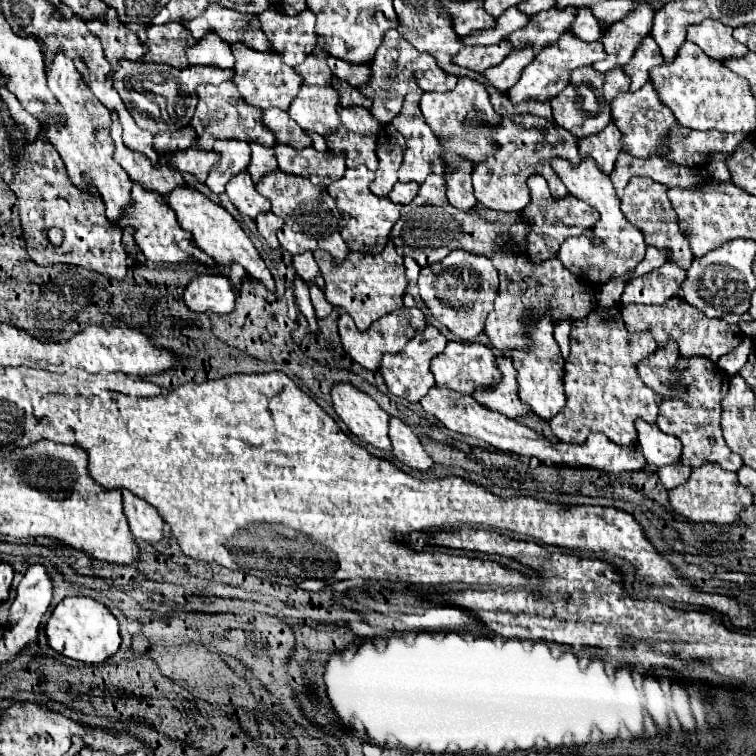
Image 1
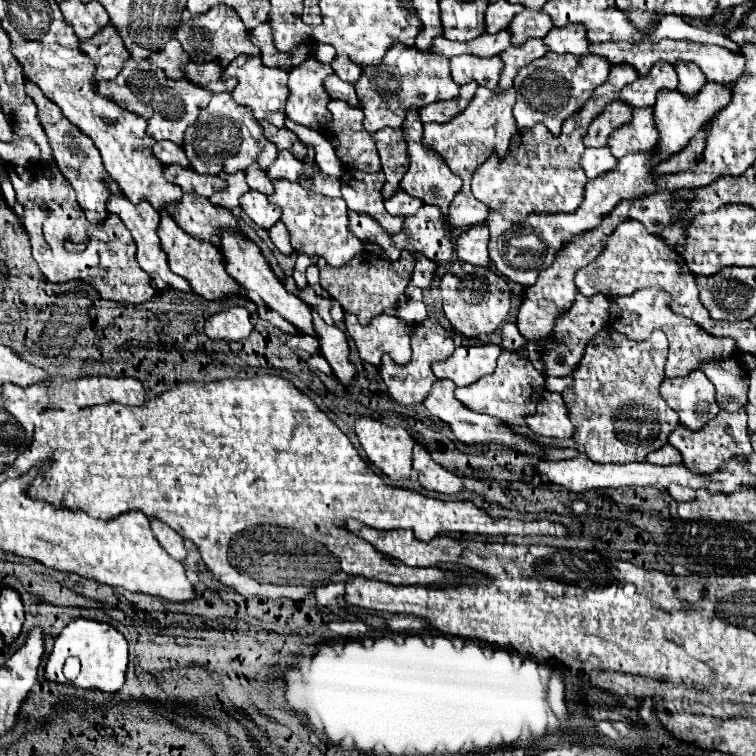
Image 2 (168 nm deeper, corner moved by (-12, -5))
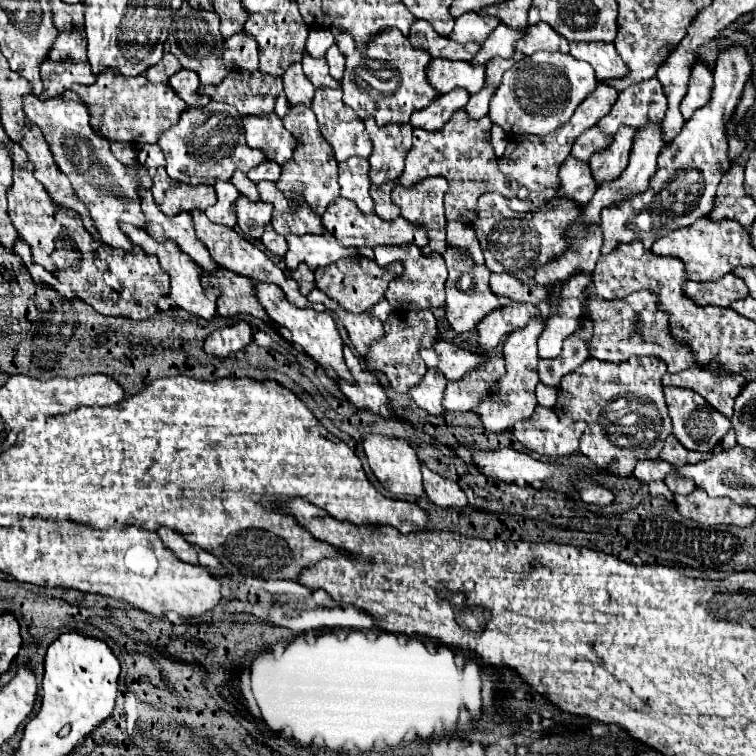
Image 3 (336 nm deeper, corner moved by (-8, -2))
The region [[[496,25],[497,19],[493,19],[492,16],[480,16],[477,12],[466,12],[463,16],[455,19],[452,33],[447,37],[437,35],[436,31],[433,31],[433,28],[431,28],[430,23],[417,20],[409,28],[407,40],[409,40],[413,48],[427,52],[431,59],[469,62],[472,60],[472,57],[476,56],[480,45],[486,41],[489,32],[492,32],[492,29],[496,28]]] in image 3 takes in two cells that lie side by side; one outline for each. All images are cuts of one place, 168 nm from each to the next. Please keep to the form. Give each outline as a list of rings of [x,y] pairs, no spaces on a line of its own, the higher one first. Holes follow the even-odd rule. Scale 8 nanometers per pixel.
[[[466,12],[455,19],[454,28],[449,37],[455,42],[482,45],[496,25],[497,19],[493,19],[492,16],[480,16],[477,12]]]
[[[422,20],[412,24],[407,40],[413,48],[427,52],[431,59],[469,62],[480,48],[478,44],[455,42],[450,37],[439,36],[430,23]]]

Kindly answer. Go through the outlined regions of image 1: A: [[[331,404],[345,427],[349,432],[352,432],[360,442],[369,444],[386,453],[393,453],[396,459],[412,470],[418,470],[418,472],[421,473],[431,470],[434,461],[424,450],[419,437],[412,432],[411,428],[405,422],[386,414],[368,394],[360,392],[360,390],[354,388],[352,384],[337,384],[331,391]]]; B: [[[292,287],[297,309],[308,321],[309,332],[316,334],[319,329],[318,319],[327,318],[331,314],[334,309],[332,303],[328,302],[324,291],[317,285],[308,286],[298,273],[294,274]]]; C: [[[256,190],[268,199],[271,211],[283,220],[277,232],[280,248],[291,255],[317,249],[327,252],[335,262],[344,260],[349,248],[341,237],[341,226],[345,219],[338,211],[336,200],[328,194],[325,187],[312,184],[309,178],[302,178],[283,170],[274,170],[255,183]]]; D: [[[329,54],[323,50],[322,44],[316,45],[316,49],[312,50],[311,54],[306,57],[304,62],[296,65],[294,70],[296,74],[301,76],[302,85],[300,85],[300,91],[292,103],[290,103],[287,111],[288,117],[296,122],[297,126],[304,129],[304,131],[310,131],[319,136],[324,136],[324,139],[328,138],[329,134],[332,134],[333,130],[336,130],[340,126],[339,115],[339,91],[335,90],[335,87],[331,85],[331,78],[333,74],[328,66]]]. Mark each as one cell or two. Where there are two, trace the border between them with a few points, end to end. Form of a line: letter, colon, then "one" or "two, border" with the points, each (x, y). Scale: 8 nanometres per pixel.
A: two, border (390, 417), (388, 420), (388, 437), (391, 451)
B: two, border (309, 286), (308, 295), (317, 319)
C: one
D: one

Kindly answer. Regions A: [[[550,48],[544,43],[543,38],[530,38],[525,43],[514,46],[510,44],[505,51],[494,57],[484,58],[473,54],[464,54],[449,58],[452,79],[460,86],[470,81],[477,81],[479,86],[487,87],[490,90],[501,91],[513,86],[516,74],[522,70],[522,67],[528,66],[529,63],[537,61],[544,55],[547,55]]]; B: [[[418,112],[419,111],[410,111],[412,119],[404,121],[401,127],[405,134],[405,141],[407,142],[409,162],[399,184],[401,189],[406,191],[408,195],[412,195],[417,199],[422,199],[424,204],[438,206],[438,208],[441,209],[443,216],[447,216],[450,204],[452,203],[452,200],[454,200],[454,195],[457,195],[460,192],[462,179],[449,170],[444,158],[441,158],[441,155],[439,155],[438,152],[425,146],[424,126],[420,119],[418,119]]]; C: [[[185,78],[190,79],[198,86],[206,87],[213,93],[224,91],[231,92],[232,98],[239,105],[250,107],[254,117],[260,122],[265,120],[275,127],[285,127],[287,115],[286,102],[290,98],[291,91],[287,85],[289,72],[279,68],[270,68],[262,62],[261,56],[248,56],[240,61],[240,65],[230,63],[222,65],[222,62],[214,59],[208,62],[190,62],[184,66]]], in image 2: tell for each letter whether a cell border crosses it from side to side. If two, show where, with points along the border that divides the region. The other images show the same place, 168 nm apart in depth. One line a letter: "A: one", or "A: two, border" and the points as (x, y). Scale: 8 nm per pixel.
A: two, border (500, 55), (499, 57), (504, 65), (499, 75), (497, 89)
B: one
C: two, border (226, 65), (223, 75), (225, 77), (232, 76), (236, 80), (232, 92)

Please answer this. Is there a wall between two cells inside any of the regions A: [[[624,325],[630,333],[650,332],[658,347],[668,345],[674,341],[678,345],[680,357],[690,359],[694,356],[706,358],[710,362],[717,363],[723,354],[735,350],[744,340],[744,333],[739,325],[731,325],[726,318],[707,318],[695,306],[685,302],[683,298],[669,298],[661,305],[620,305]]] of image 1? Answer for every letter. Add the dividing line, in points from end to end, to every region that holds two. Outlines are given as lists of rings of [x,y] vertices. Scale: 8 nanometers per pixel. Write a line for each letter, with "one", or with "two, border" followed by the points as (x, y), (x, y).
A: one

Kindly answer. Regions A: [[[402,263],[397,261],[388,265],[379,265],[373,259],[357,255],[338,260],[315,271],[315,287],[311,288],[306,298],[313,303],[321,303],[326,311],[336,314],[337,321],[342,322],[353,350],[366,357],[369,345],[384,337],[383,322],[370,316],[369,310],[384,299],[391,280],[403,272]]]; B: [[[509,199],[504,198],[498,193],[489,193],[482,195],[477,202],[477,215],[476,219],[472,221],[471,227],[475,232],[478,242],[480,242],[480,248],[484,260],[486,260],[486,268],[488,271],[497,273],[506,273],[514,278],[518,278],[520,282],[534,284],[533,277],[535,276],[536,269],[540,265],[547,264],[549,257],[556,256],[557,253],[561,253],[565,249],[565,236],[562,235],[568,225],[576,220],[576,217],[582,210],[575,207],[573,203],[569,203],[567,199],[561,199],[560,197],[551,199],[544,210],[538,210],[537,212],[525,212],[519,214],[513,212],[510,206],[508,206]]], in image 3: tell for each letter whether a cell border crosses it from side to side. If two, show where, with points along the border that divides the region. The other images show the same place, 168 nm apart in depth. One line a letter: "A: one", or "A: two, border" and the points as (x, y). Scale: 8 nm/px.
A: two, border (314, 287), (323, 291), (344, 309), (352, 313), (368, 311)
B: one

